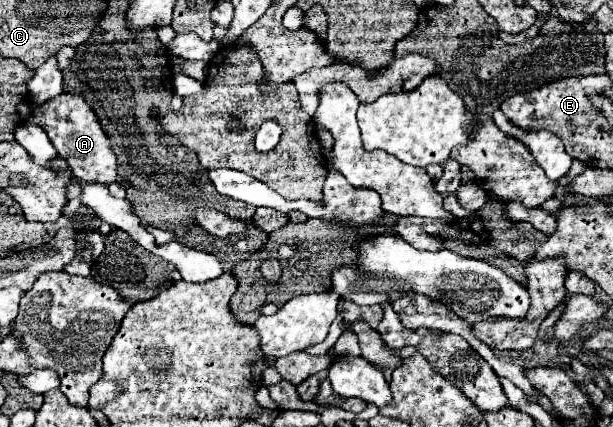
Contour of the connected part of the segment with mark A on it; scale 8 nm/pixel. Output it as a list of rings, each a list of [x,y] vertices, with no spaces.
[[[63,92],[55,100],[45,102],[39,108],[33,108],[31,122],[39,124],[59,156],[67,158],[75,178],[83,182],[99,182],[99,184],[113,184],[117,178],[117,156],[111,150],[109,136],[105,134],[95,110],[87,104],[87,100],[81,94],[69,94]]]

